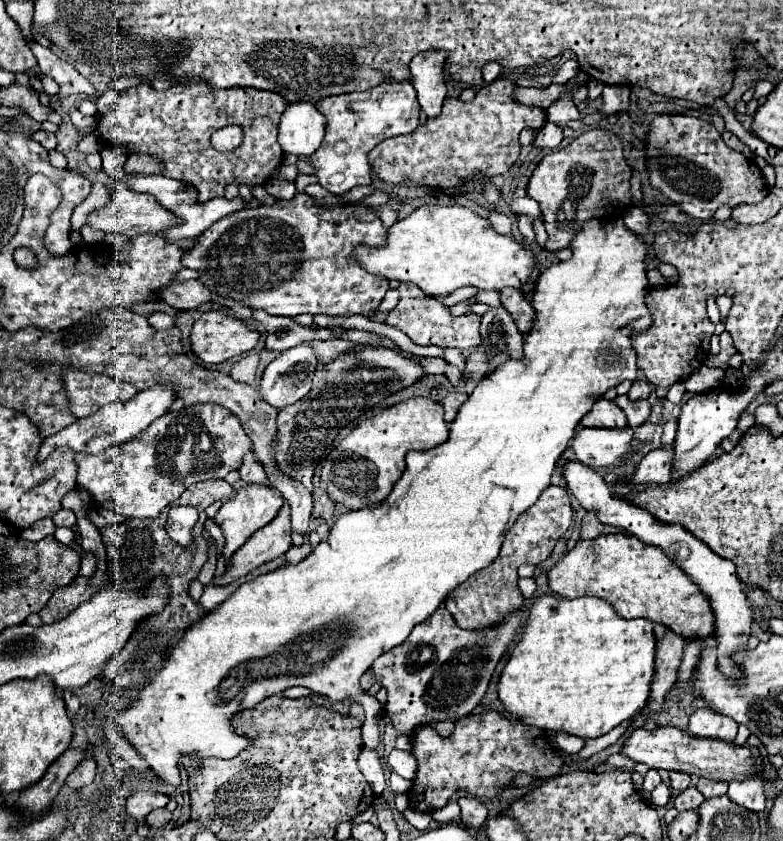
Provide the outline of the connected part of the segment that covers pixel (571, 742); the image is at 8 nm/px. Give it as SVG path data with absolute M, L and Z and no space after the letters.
M554 733L554 739L556 739L556 745L558 749L566 751L566 753L578 753L582 747L584 747L584 739L576 737L576 735L568 735L568 733Z

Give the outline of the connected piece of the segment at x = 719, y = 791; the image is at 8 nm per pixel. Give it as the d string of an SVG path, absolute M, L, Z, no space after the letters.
M700 777L696 787L704 795L704 799L726 795L726 791L728 791L728 783L726 781L714 781L714 779L706 779L706 777Z

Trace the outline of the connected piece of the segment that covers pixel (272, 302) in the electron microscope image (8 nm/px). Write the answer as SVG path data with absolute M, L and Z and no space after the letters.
M298 193L294 199L290 201L278 201L276 205L272 207L266 207L266 205L260 205L260 207L244 207L240 211L236 211L236 215L228 215L228 219L218 219L212 227L208 227L208 231L204 231L204 235L200 235L200 239L194 239L192 247L184 251L184 259L180 263L184 263L184 267L188 269L194 269L198 271L198 281L202 281L212 293L220 295L220 297L228 297L236 303L242 303L242 305L248 305L250 309L262 309L270 315L288 315L288 317L296 317L300 313L312 313L312 315L318 315L318 313L324 313L324 315L354 315L354 313L360 313L360 315L370 315L378 303L384 299L384 293L388 291L388 281L384 277L378 277L378 275L372 275L372 273L366 273L354 259L352 259L352 247L358 245L360 241L362 243L368 243L372 247L378 247L380 243L384 243L386 239L386 227L384 223L380 221L380 217L376 215L376 211L372 207L364 207L364 205L336 205L336 207L318 207L312 203L312 197L306 195L306 193Z

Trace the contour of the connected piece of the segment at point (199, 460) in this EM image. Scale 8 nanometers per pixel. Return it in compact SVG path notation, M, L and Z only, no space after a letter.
M200 403L192 407L182 407L178 411L168 411L160 419L152 421L148 429L144 429L136 439L120 445L112 445L110 449L88 455L88 453L76 453L76 465L78 465L78 487L86 489L92 497L98 509L110 509L124 517L158 517L162 509L176 503L176 499L198 481L206 479L224 479L230 471L238 469L242 463L242 457L252 451L252 441L244 433L240 419L236 415L228 413L226 407L218 407L214 403Z

